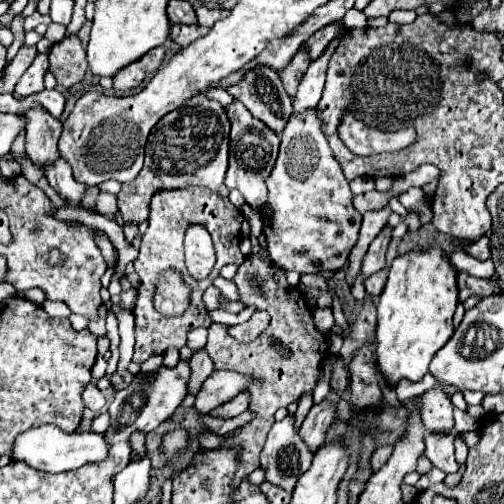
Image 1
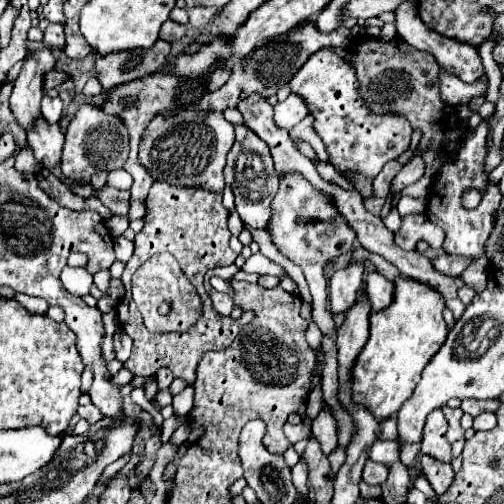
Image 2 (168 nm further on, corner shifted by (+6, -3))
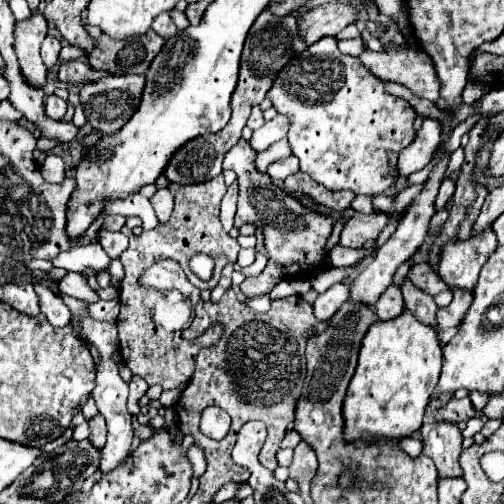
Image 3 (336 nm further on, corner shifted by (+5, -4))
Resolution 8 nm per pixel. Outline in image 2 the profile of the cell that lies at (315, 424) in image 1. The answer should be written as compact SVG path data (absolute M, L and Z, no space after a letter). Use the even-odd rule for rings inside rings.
M300 459L294 467L292 467L292 483L296 485L296 489L298 489L298 493L306 493L306 497L312 497L310 493L310 487L308 487L308 473L306 473L306 463L304 463L304 459Z

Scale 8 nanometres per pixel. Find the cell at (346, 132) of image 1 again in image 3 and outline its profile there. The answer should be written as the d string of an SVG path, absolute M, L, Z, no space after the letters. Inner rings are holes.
M325 36L299 54L269 88L267 98L271 98L273 108L289 118L287 140L293 156L299 158L301 170L309 174L315 182L327 186L329 190L351 190L353 194L377 196L397 182L397 170L389 168L389 152L401 152L415 138L415 110L397 96L385 92L383 82L375 78L359 58L343 56L337 50L337 38Z

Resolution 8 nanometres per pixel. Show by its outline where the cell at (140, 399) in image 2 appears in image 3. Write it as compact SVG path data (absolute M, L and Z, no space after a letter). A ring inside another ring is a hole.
M193 444L188 450L187 457L189 458L189 461L192 463L194 477L199 479L207 468L207 462L203 451L195 444Z

